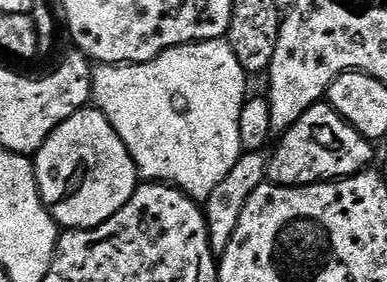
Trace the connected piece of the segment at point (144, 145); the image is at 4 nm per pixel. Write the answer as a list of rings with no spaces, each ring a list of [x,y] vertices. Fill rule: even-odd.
[[[226,39],[196,40],[187,44],[177,44],[173,48],[164,48],[158,56],[152,60],[146,60],[144,64],[99,64],[91,74],[91,100],[94,107],[103,112],[105,118],[109,118],[109,122],[113,126],[113,130],[117,130],[121,142],[125,142],[135,167],[144,181],[173,184],[182,192],[187,193],[192,200],[205,202],[214,187],[217,186],[217,182],[221,182],[221,178],[225,178],[225,174],[229,174],[229,170],[233,170],[233,166],[245,151],[241,142],[241,122],[239,119],[241,118],[243,101],[249,95],[247,80],[249,80],[248,73],[243,71],[237,54],[233,54],[231,45],[227,43]]]

